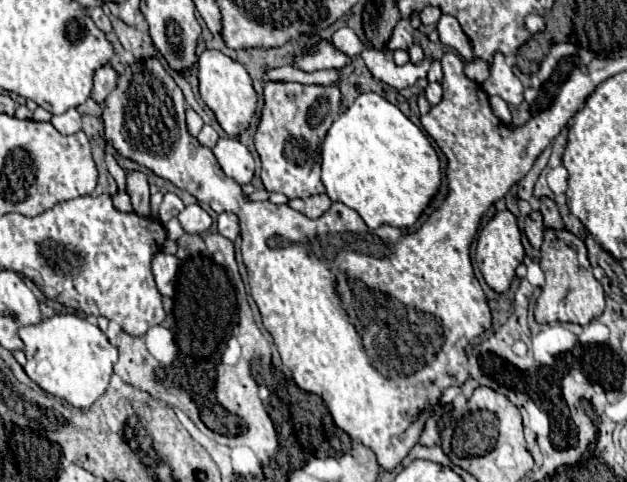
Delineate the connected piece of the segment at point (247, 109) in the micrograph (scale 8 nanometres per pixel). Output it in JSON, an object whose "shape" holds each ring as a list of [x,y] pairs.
{"shape":[[[206,50],[198,56],[198,70],[200,70],[200,94],[206,106],[216,114],[218,124],[224,128],[228,136],[240,136],[246,132],[250,122],[256,114],[258,96],[252,86],[252,78],[246,68],[218,50]]]}

